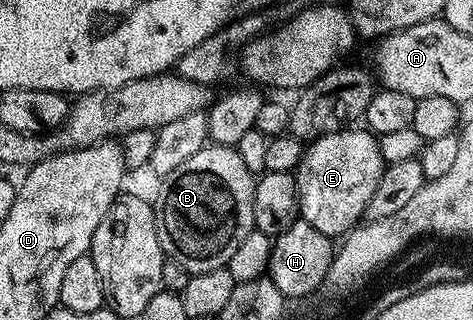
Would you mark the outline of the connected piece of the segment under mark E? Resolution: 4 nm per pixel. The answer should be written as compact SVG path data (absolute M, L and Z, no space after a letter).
M344 127L338 133L327 133L310 142L303 154L303 162L300 163L295 173L295 182L299 188L300 218L313 227L317 227L317 231L321 231L326 237L332 239L350 233L360 224L361 218L367 212L369 199L373 199L379 186L379 180L383 178L385 168L385 160L379 150L376 134L363 127L351 128L355 127Z

